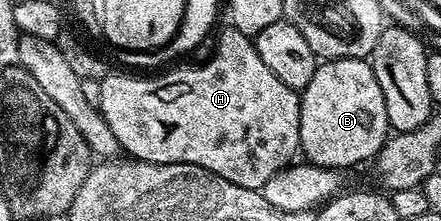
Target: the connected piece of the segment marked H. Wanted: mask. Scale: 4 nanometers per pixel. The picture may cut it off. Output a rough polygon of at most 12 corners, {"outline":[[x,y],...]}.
{"outline":[[252,38],[160,77],[108,72],[128,158],[262,190],[300,152],[300,94]]}

